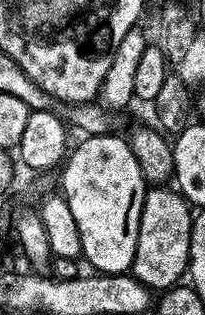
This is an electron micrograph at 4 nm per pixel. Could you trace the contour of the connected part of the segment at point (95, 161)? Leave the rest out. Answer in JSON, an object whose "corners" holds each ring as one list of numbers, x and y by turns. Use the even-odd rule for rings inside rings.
{"corners":[[106,133,100,137,82,138,79,146,70,150,65,164,62,166,63,198,73,211,73,219,77,222,77,231,81,231,82,260,92,265,92,270,100,273,125,273,130,270,137,251,137,231,141,223,141,207,148,191,148,183,141,175,141,167,137,167,137,159,131,150,131,142,126,136]]}

